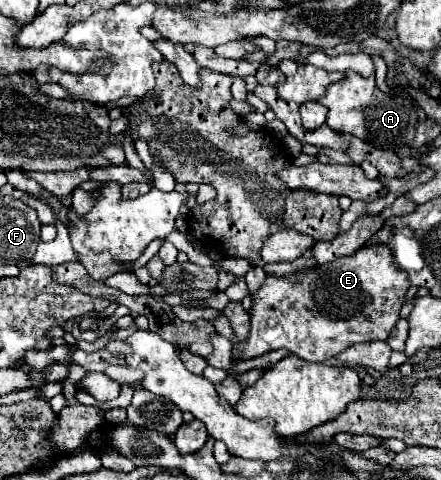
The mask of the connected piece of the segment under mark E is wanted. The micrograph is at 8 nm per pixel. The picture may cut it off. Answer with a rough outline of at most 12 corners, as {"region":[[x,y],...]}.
{"region":[[390,247],[252,295],[244,361],[288,349],[322,363],[384,341],[408,273]]}

